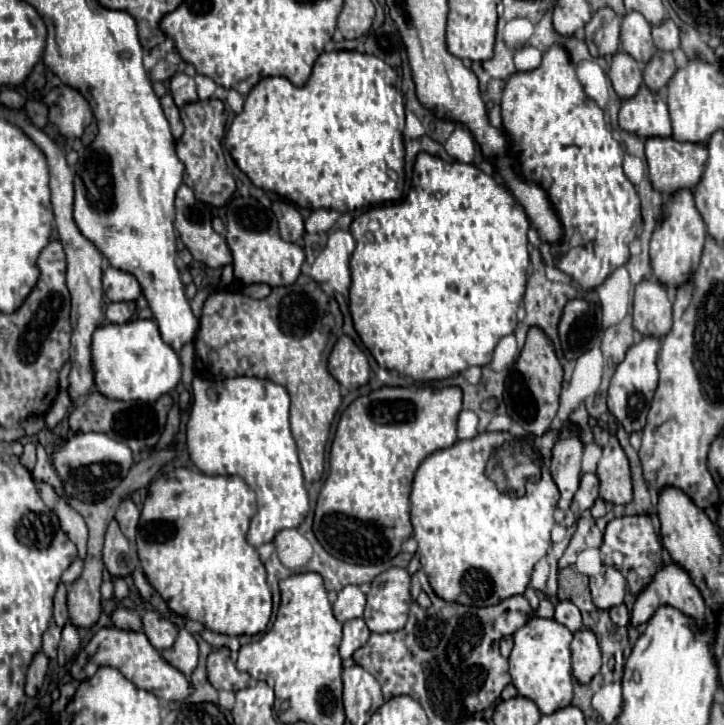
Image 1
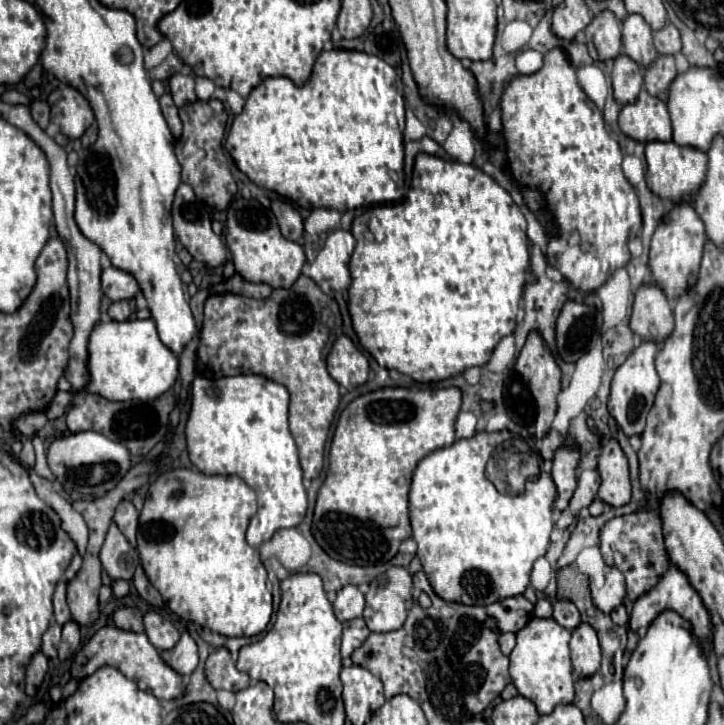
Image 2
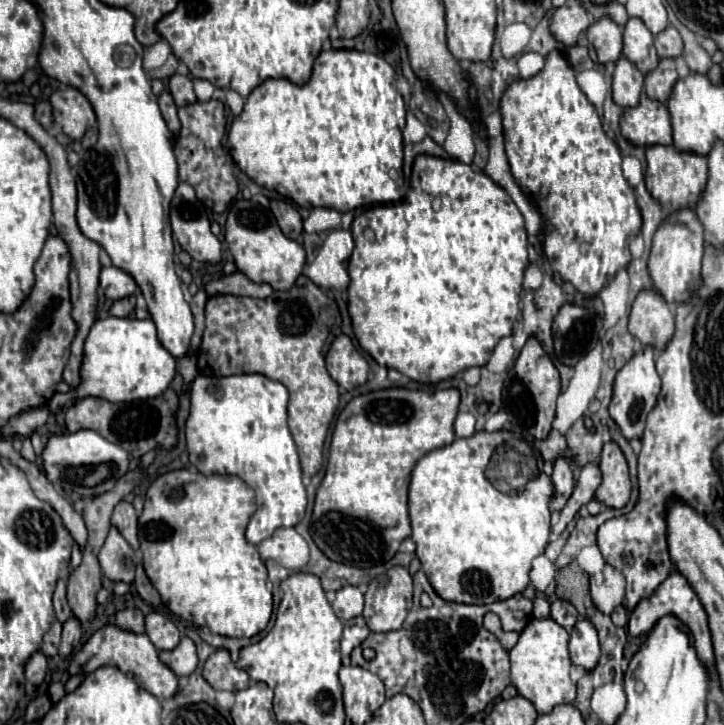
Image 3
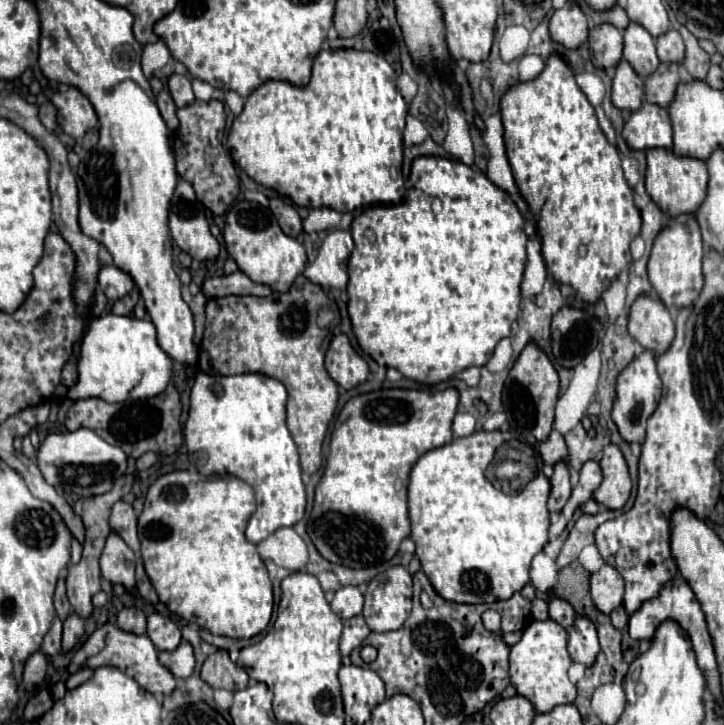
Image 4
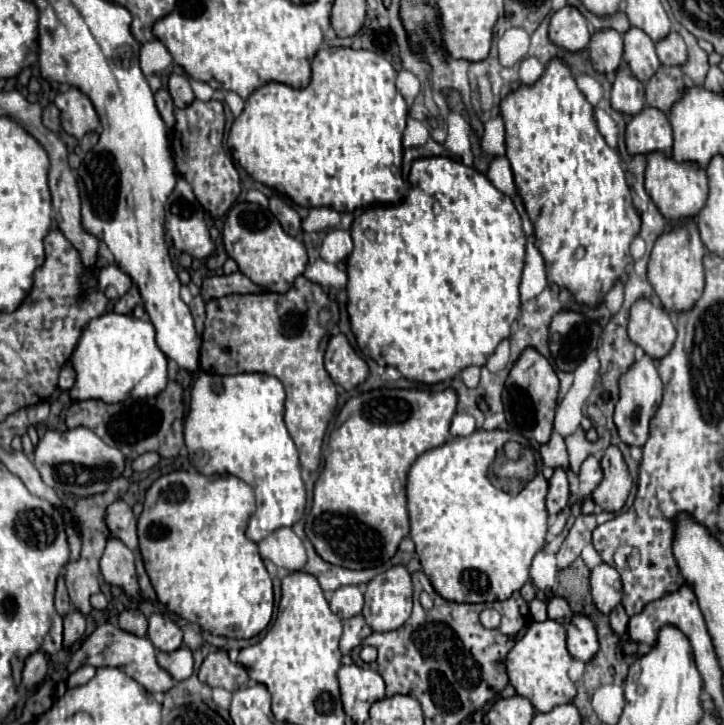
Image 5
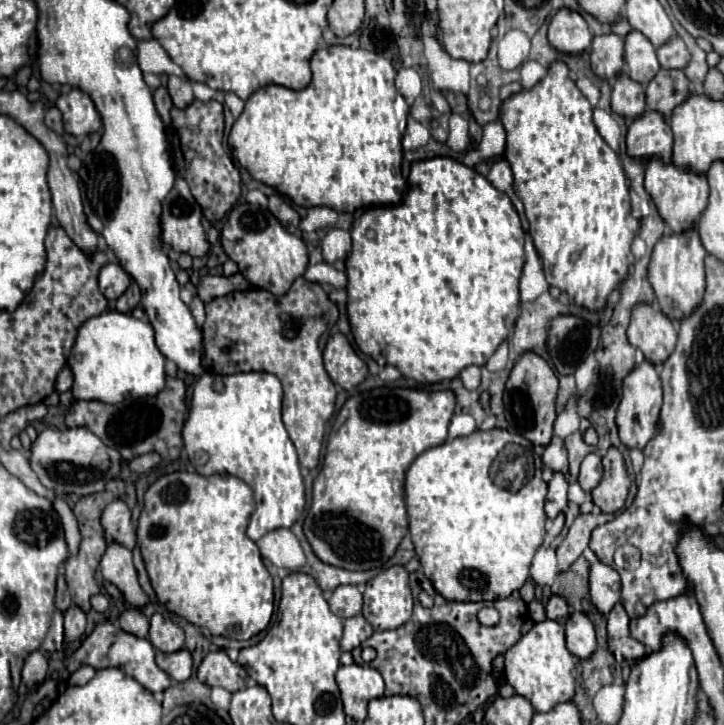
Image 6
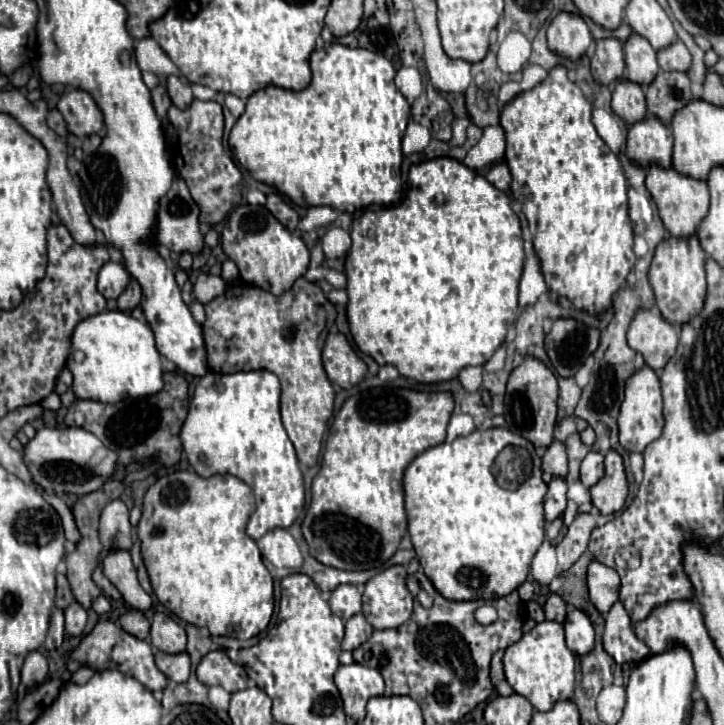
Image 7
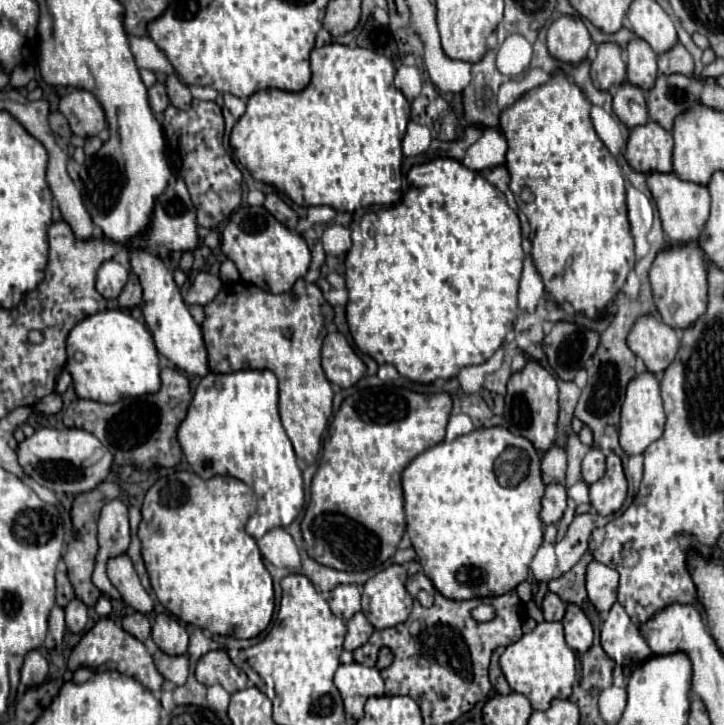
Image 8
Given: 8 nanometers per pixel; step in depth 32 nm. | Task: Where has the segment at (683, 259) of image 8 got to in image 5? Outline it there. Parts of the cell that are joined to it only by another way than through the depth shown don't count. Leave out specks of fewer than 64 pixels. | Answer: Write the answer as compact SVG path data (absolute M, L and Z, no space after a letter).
M692 220L682 222L678 228L662 234L656 240L648 262L648 280L664 310L674 314L692 310L692 306L696 304L696 298L700 298L700 294L704 292L704 266L702 266L704 254L706 254L706 248L700 242L696 222Z

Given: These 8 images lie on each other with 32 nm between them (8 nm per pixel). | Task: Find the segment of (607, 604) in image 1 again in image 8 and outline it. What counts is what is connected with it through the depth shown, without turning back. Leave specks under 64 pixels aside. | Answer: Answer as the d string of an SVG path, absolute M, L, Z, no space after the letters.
M592 560L586 570L586 590L592 606L598 612L608 612L616 602L618 572L602 562Z

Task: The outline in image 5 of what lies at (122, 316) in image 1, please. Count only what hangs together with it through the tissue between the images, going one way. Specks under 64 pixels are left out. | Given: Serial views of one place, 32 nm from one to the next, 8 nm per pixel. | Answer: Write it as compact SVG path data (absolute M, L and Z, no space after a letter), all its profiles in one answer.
M132 284L132 288L128 290L128 294L124 294L122 298L116 300L116 306L114 306L114 312L118 314L132 314L134 306L140 302L140 292L138 292L138 286Z

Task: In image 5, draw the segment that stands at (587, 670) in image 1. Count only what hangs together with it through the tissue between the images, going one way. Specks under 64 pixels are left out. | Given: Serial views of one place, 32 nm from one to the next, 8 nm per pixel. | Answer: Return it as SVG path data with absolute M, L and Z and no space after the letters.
M574 614L572 622L566 626L566 642L568 642L568 652L582 662L592 660L592 656L598 650L598 638L594 624L584 618L584 614Z

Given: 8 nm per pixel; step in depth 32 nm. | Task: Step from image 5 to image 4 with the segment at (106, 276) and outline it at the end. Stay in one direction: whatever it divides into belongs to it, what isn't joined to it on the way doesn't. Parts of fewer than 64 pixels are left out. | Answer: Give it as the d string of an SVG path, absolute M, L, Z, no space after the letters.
M104 266L98 272L98 286L110 300L118 300L134 288L134 280L116 266Z

